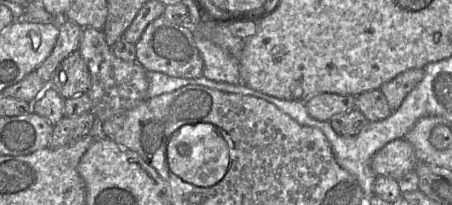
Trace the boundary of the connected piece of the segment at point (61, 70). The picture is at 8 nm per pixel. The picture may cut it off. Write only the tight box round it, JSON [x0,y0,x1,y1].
[50,50,91,99]

